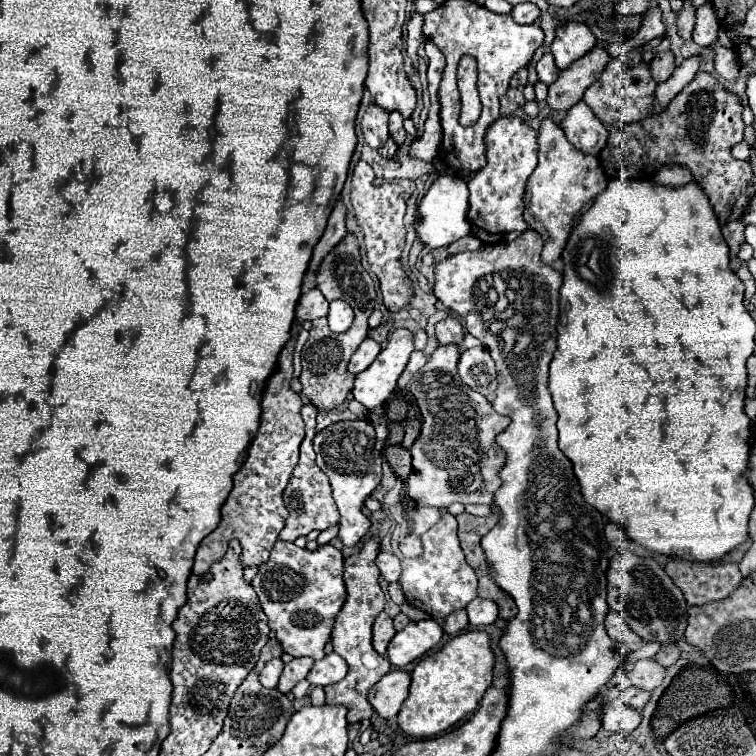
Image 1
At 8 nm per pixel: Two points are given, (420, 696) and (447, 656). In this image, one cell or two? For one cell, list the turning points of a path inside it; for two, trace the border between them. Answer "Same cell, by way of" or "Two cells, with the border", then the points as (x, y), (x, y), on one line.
Same cell, by way of (435, 680)

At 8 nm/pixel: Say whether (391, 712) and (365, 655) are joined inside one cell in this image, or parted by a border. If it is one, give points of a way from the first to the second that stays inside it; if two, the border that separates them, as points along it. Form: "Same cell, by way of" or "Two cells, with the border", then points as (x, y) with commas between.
Two cells, with the border (374, 713), (373, 707), (368, 701), (369, 690), (392, 668)

